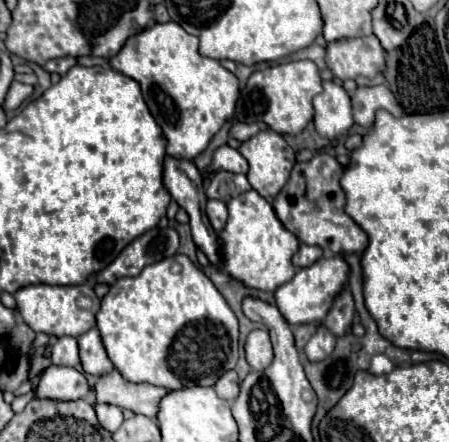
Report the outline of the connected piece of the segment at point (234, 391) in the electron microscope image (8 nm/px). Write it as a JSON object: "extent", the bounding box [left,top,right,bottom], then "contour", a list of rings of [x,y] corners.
{"extent":[213,370,239,400],"contour":[[[235,370],[225,372],[225,376],[221,376],[221,380],[217,380],[217,384],[213,386],[215,392],[225,398],[225,400],[235,400],[239,396],[239,378]]]}

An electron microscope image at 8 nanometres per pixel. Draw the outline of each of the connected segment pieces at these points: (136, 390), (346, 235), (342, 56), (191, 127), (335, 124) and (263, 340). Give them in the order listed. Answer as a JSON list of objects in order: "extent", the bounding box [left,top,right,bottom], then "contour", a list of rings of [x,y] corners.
[{"extent":[95,370,169,420],"contour":[[[117,370],[101,376],[95,386],[97,402],[127,408],[127,410],[133,410],[135,414],[143,414],[151,420],[157,418],[159,402],[167,394],[169,394],[169,390],[161,388],[161,386],[131,384]]]},{"extent":[273,154,369,254],"contour":[[[315,154],[309,162],[295,164],[289,182],[273,200],[273,208],[283,226],[293,232],[299,242],[309,246],[319,246],[325,252],[331,248],[333,254],[357,254],[369,244],[367,234],[361,226],[345,214],[345,190],[339,180],[343,176],[343,166],[331,154]]]},{"extent":[325,36,385,80],"contour":[[[375,36],[357,38],[357,40],[337,40],[337,42],[329,42],[325,48],[327,48],[327,66],[339,80],[347,80],[347,78],[355,80],[357,76],[373,78],[385,70],[385,50],[381,48],[381,42]]]},{"extent":[111,22,239,160],"contour":[[[177,22],[167,24],[155,24],[141,34],[131,36],[121,52],[111,58],[111,66],[125,76],[137,80],[141,84],[141,92],[145,96],[145,102],[157,120],[157,124],[163,128],[167,142],[167,156],[173,158],[185,158],[195,160],[213,140],[213,136],[221,130],[225,122],[231,122],[235,118],[235,104],[239,98],[239,82],[237,78],[225,70],[217,60],[205,58],[199,54],[199,40],[197,36],[187,34]]]},{"extent":[313,82,353,138],"contour":[[[323,82],[323,92],[313,98],[315,130],[323,138],[347,136],[353,126],[351,100],[345,88],[337,82]]]},{"extent":[245,330,273,370],"contour":[[[253,330],[245,344],[247,362],[253,370],[265,370],[273,360],[273,344],[267,330]]]}]

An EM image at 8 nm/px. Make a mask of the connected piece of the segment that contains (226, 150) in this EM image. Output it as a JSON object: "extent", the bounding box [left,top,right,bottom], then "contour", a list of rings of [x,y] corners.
{"extent":[209,144,249,174],"contour":[[[225,144],[225,146],[219,146],[213,154],[213,164],[209,166],[209,172],[215,172],[215,170],[229,170],[229,172],[237,172],[237,174],[247,174],[249,164],[239,154],[239,150]]]}

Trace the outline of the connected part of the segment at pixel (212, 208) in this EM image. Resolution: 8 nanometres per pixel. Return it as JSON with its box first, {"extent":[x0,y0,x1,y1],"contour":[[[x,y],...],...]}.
{"extent":[207,200,227,232],"contour":[[[209,200],[207,202],[207,216],[215,232],[221,232],[227,222],[227,206],[221,200]]]}

